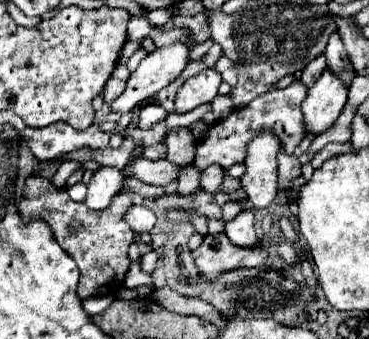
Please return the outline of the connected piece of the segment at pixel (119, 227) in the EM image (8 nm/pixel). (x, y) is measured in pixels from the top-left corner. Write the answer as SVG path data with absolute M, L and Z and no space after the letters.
M28 177L26 183L42 183L40 187L36 187L42 191L32 197L22 197L22 215L28 217L30 221L34 219L46 221L60 247L78 263L80 299L92 295L118 293L124 285L124 277L130 267L128 247L134 241L134 231L124 223L124 211L128 211L128 207L134 205L132 197L128 193L120 193L118 197L114 197L114 205L108 207L106 211L92 211L84 203L72 201L66 189L56 189L48 179Z

